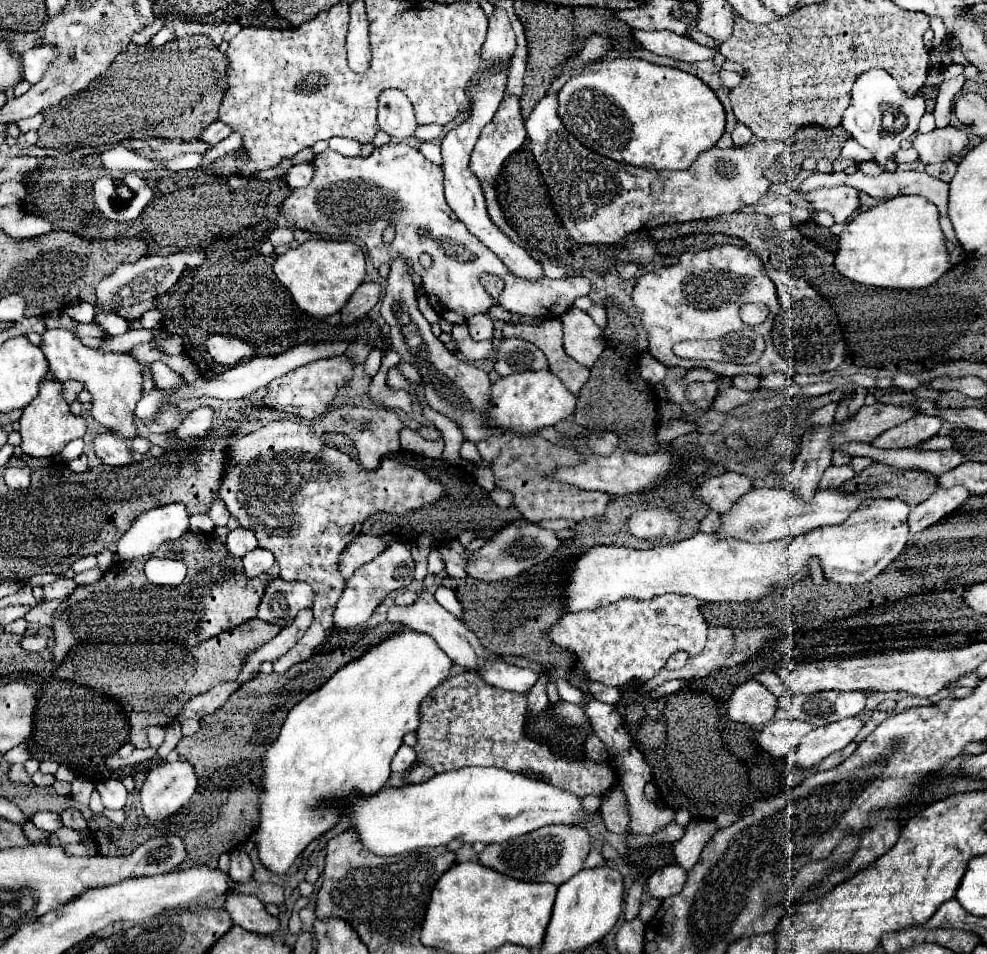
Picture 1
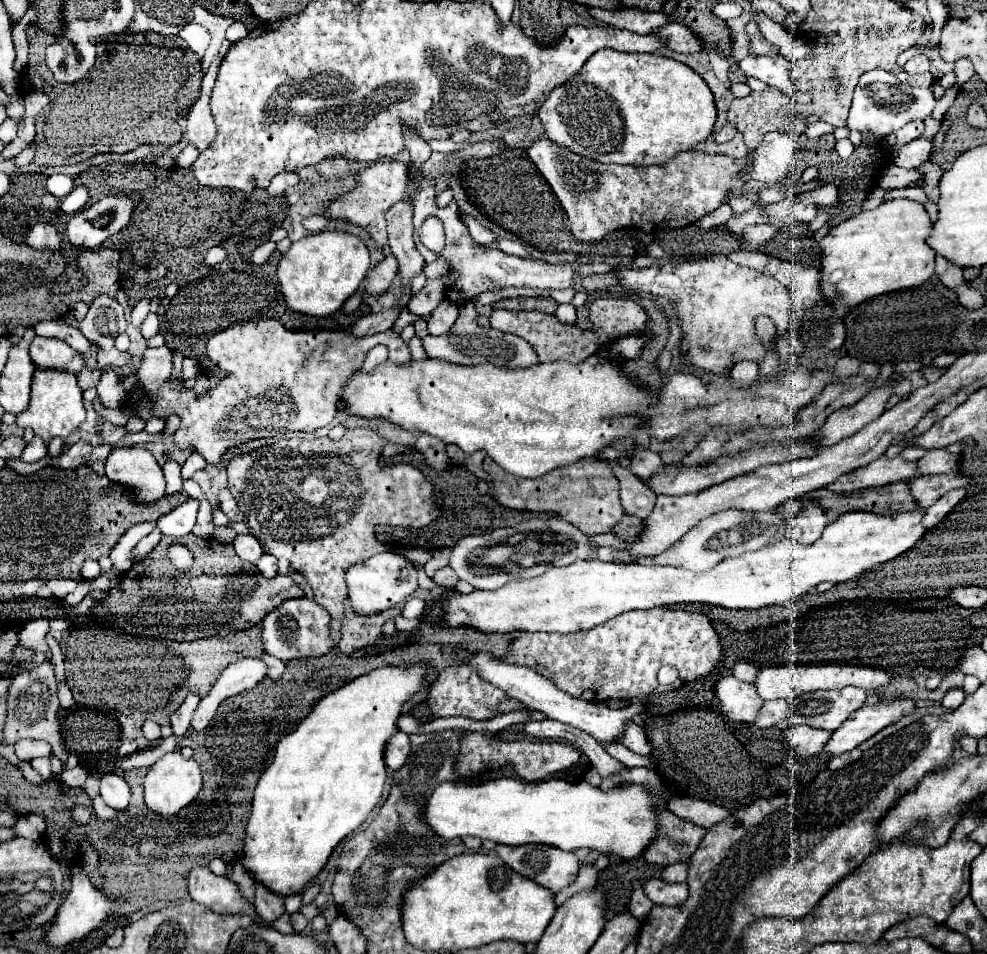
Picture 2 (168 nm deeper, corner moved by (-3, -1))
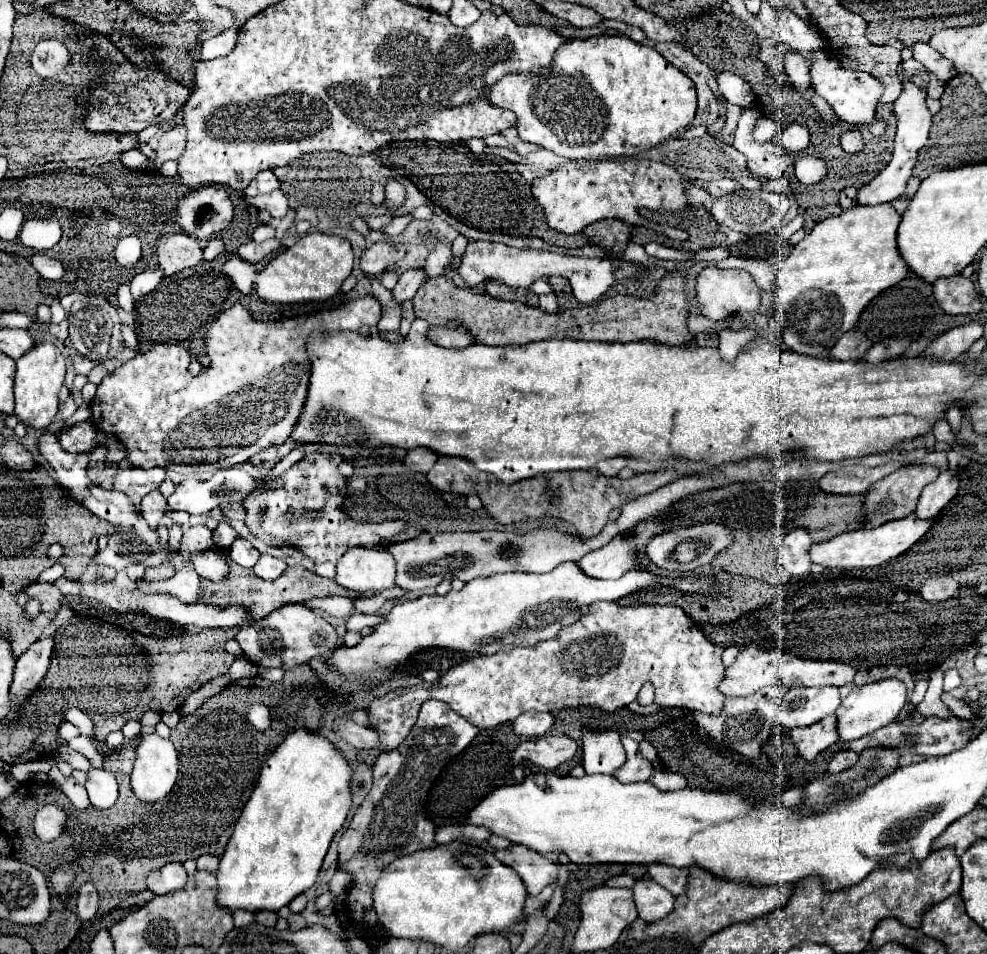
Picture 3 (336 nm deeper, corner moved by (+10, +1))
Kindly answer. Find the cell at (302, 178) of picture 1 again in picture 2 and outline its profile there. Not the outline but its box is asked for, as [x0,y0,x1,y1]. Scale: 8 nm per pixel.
[267,173,299,197]

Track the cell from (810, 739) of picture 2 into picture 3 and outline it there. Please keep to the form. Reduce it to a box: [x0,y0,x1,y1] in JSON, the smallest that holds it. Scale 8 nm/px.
[788,715,838,761]

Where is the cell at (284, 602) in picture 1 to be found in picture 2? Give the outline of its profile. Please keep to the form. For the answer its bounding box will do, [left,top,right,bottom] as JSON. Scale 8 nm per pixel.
[263,597,337,663]

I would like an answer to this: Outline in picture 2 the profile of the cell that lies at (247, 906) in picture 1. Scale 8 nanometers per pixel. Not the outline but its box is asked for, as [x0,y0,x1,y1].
[187,867,259,923]

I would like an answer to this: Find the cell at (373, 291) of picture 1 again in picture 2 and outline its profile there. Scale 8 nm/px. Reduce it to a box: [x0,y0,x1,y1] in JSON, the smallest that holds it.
[365,255,397,295]

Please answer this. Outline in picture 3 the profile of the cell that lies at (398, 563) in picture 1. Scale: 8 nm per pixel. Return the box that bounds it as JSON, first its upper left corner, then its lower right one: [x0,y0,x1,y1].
[336,547,396,595]

